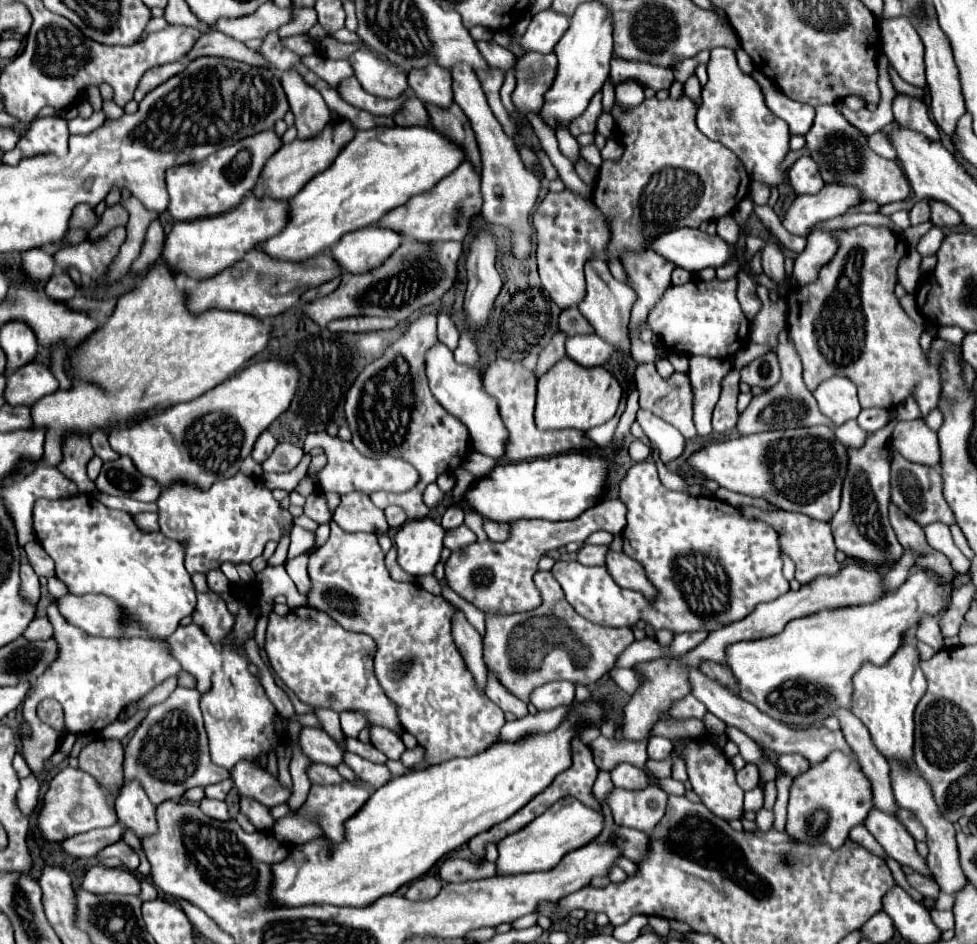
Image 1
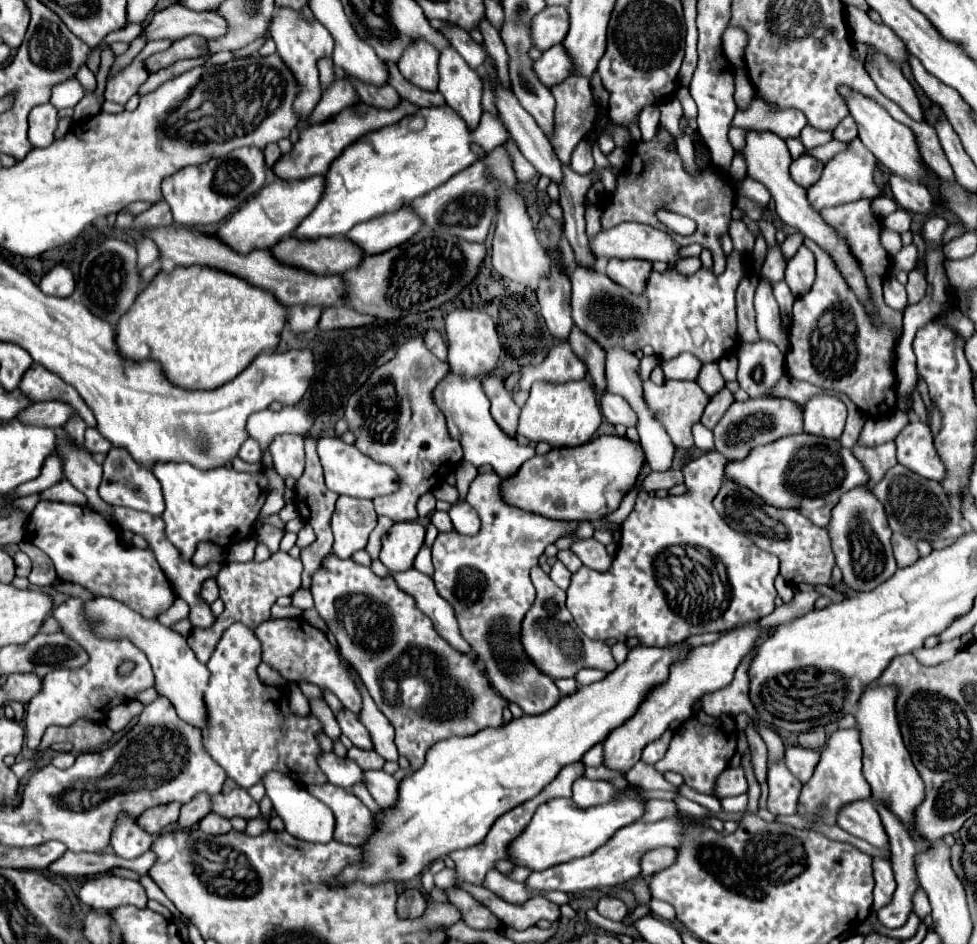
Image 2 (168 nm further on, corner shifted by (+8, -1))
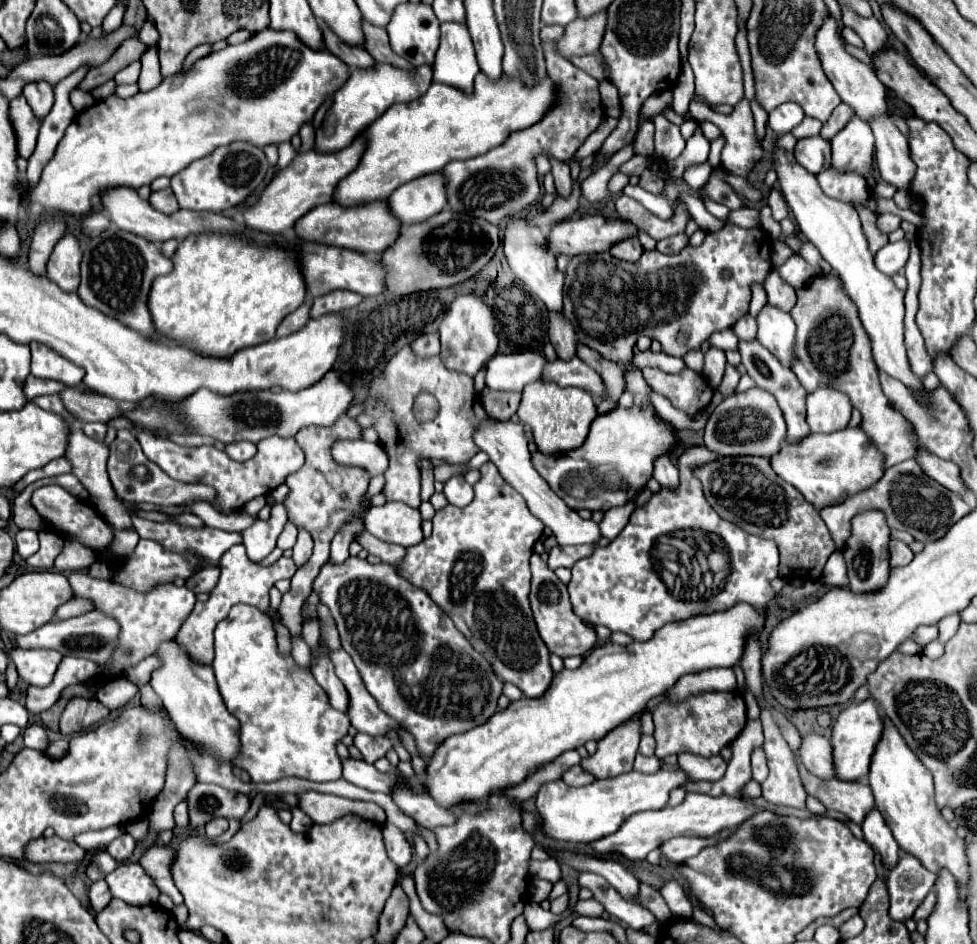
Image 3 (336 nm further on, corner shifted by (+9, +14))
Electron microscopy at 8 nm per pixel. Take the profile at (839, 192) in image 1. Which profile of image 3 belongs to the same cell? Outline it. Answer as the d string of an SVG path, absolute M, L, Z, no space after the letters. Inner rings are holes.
M852 117L852 121L832 139L832 167L840 171L858 171L862 175L874 173L874 135L866 121L860 117Z

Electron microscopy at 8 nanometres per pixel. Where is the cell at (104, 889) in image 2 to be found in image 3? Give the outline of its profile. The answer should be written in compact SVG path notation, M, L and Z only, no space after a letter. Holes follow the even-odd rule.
M140 863L118 865L106 877L106 881L112 895L126 901L128 905L156 905L160 895L160 889Z

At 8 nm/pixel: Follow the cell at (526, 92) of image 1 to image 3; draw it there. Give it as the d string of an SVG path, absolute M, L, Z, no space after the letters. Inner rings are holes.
M606 9L604 13L596 13L596 17L586 17L586 19L576 19L566 25L566 35L558 41L558 51L562 57L572 57L572 55L590 55L598 53L602 35L606 29Z

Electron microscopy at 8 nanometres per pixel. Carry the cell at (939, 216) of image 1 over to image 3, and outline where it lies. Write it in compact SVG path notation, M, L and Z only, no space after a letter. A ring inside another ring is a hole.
M890 115L874 117L870 121L870 127L876 137L874 161L880 177L890 185L908 191L916 165L910 159L906 135L900 133Z

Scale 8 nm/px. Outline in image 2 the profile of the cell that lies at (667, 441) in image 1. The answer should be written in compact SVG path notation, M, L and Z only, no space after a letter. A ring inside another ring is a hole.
M605 392L601 398L601 412L611 424L623 424L623 426L637 426L637 414L633 408L629 408L629 402L623 396Z

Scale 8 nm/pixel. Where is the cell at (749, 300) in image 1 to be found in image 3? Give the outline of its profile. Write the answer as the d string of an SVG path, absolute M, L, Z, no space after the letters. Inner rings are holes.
M744 315L734 327L732 331L736 333L736 337L740 341L754 341L756 339L756 319L750 315Z

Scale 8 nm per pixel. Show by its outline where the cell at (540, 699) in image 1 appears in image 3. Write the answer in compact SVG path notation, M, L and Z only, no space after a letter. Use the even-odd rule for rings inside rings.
M488 461L486 465L480 467L482 479L478 485L474 485L474 501L466 507L444 507L436 511L432 519L432 535L426 537L422 543L408 547L404 561L396 565L396 571L400 577L410 581L412 585L424 589L444 613L454 621L456 629L472 641L472 647L492 665L496 677L502 681L514 683L526 697L540 697L554 673L548 661L548 647L538 635L530 603L528 603L528 593L530 593L530 567L528 559L532 555L534 543L542 535L542 521L532 517L532 513L526 507L524 497L508 485L498 469Z

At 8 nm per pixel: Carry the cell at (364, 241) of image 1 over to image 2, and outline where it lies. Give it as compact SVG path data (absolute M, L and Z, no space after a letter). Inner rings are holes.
M401 208L401 212L379 216L377 220L369 220L369 224L357 224L347 238L361 248L365 256L371 256L403 244L415 236L419 228L421 220L409 208Z

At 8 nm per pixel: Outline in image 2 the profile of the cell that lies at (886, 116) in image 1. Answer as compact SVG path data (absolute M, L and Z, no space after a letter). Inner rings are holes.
M847 116L845 120L841 120L841 124L837 124L837 128L833 130L833 138L843 140L843 142L851 142L857 138L857 124L851 116Z

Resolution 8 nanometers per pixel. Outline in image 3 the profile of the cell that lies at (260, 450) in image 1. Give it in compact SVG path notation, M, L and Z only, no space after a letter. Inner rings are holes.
M240 441L240 443L232 443L232 445L226 445L226 455L232 457L234 461L248 461L250 457L256 455L256 445L250 443L250 441Z

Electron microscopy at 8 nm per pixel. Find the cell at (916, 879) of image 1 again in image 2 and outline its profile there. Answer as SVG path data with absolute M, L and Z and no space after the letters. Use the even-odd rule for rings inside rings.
M917 888L917 892L913 894L913 910L919 918L925 918L931 912L931 906L929 906L929 900L927 900L927 894L923 892L923 888Z

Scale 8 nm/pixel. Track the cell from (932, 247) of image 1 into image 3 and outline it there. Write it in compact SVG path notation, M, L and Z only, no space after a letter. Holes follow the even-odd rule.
M902 239L898 243L888 243L884 245L876 255L874 255L874 263L876 263L876 269L882 271L884 275L892 277L896 275L908 261L908 241Z

